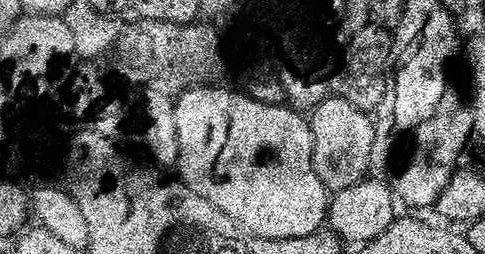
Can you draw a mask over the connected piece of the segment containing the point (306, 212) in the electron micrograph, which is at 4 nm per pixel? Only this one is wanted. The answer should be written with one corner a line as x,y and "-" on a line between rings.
219,86
189,88
187,91
182,92
180,96
174,97
173,119
175,121
175,138
179,147
179,155
177,157
178,179
185,184
190,184
193,190
197,190
197,194
201,194
201,198
213,202
213,206
217,206
217,210
221,210
229,218
233,218
239,223
240,228
244,228
245,231
251,232
254,236
260,236
261,238
301,238
305,234
320,231
327,219
329,190
323,185
321,178
317,178
317,170
313,170
311,126
308,117
302,111
296,110
283,102
266,104
249,98
246,92
242,90
230,92
227,88
215,87

